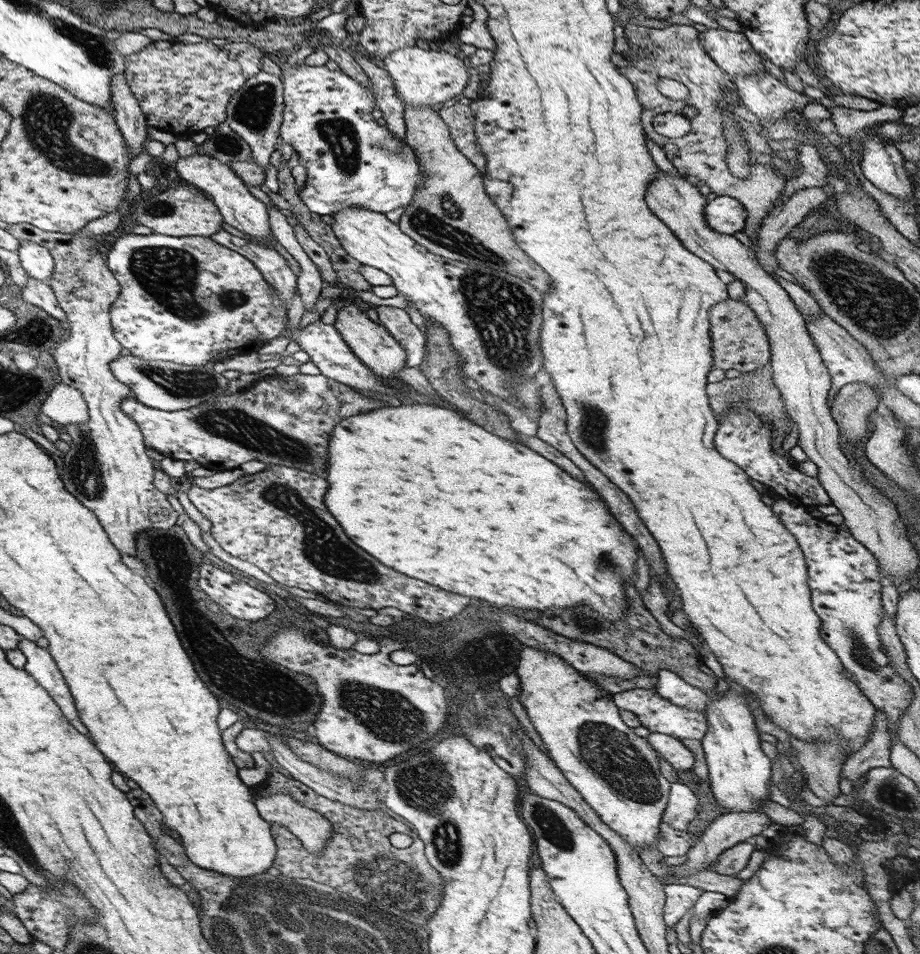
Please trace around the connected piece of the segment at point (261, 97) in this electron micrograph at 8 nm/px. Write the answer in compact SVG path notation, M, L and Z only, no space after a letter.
M259 71L257 74L254 74L251 78L247 79L232 95L229 97L229 102L226 106L226 117L225 117L225 124L229 126L233 132L237 133L241 138L243 138L244 145L247 145L250 148L251 151L251 161L254 162L257 166L261 167L263 169L263 173L265 173L265 166L269 163L269 156L271 152L274 151L274 146L276 143L279 143L278 138L278 128L280 127L280 124L282 123L282 110L283 110L283 103L282 103L282 82L279 80L279 77L269 74L264 71Z

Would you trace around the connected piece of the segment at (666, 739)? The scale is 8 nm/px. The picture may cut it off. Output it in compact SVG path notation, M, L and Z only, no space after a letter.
M649 733L646 741L661 755L675 770L691 770L694 764L694 755L679 740L666 734Z

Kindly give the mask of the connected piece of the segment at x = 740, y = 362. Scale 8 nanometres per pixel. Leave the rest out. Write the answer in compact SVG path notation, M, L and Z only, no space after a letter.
M725 297L713 305L708 312L710 349L712 350L712 364L721 370L738 370L742 373L750 373L769 362L769 343L767 333L751 307L747 305L743 297L734 300Z

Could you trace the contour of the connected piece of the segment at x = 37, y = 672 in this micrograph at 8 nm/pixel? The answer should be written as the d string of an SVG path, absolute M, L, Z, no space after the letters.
M20 637L18 640L19 650L26 658L24 670L33 677L53 702L59 707L65 720L78 732L89 736L87 728L81 724L73 705L73 697L67 689L60 671L53 662L53 658L47 650L35 645L35 641Z

